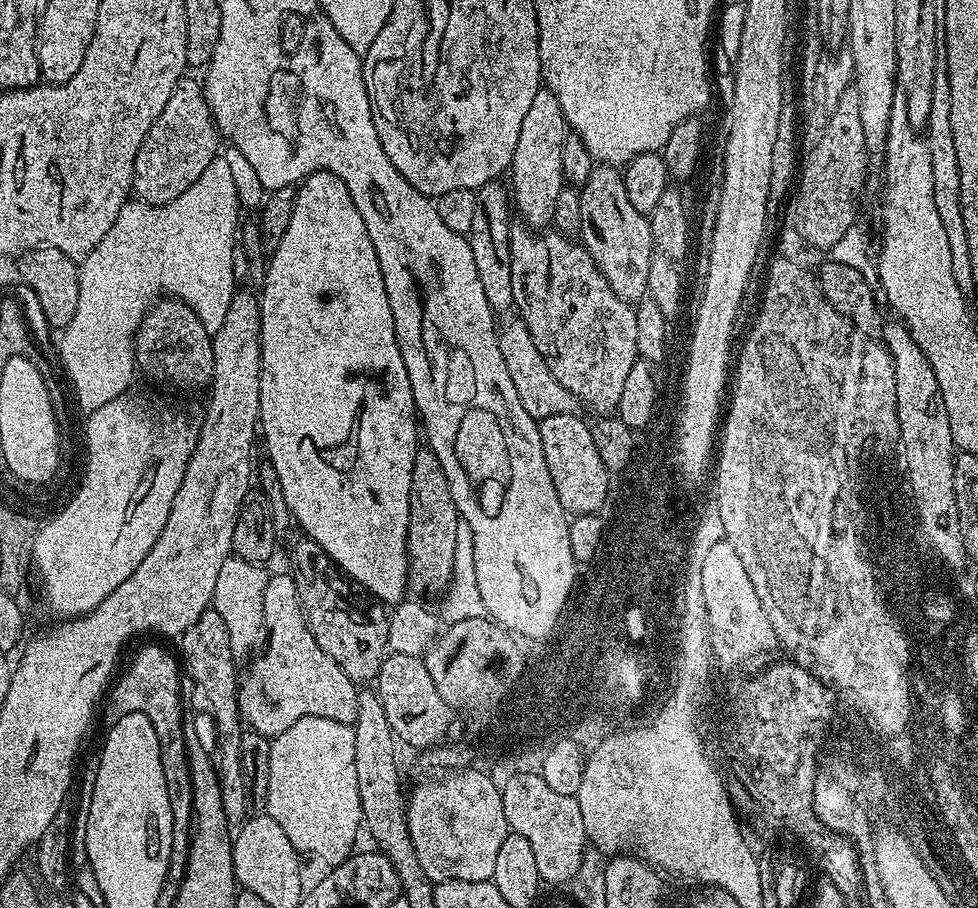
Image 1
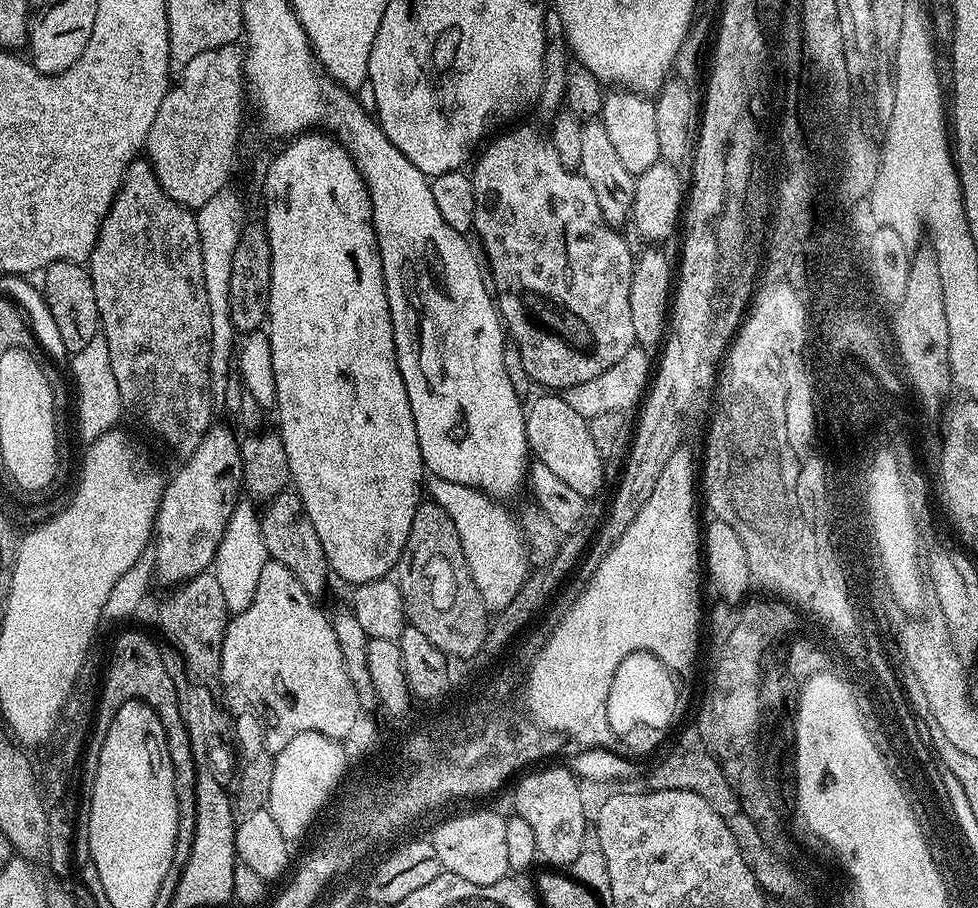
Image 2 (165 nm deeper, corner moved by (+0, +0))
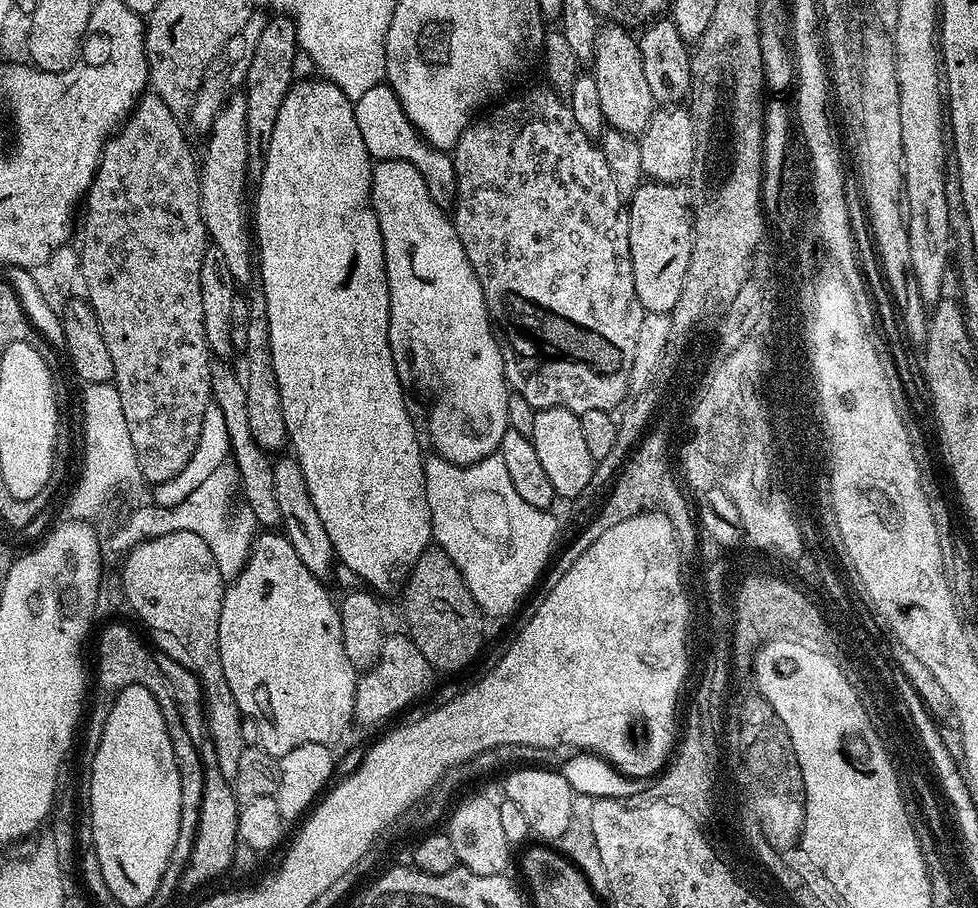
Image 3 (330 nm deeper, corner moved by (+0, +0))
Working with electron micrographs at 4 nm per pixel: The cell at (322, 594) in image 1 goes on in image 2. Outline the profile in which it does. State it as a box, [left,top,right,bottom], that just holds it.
[259,490,330,598]

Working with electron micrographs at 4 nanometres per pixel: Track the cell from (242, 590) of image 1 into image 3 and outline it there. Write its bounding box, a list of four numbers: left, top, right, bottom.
[106,462,258,582]

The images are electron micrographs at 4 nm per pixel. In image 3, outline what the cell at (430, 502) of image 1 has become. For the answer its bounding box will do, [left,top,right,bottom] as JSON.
[402,546,486,673]

